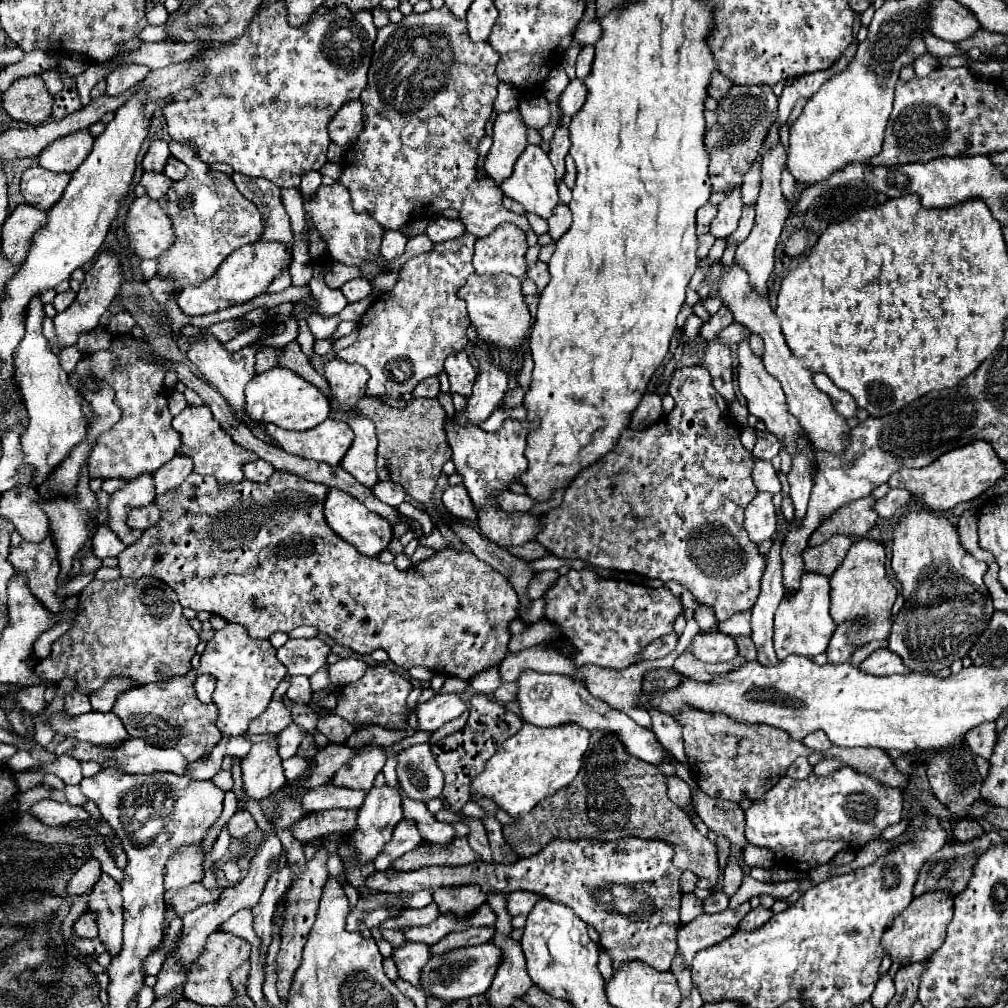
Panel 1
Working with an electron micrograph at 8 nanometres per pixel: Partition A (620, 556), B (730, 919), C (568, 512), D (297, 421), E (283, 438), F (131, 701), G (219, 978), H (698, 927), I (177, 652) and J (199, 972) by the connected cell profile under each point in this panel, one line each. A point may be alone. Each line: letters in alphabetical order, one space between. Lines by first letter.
A C
B H
D
E
F
G J
I

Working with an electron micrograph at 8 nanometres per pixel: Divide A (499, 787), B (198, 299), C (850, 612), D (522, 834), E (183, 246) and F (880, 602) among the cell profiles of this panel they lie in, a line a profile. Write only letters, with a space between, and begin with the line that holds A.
A
B
C F
D
E

